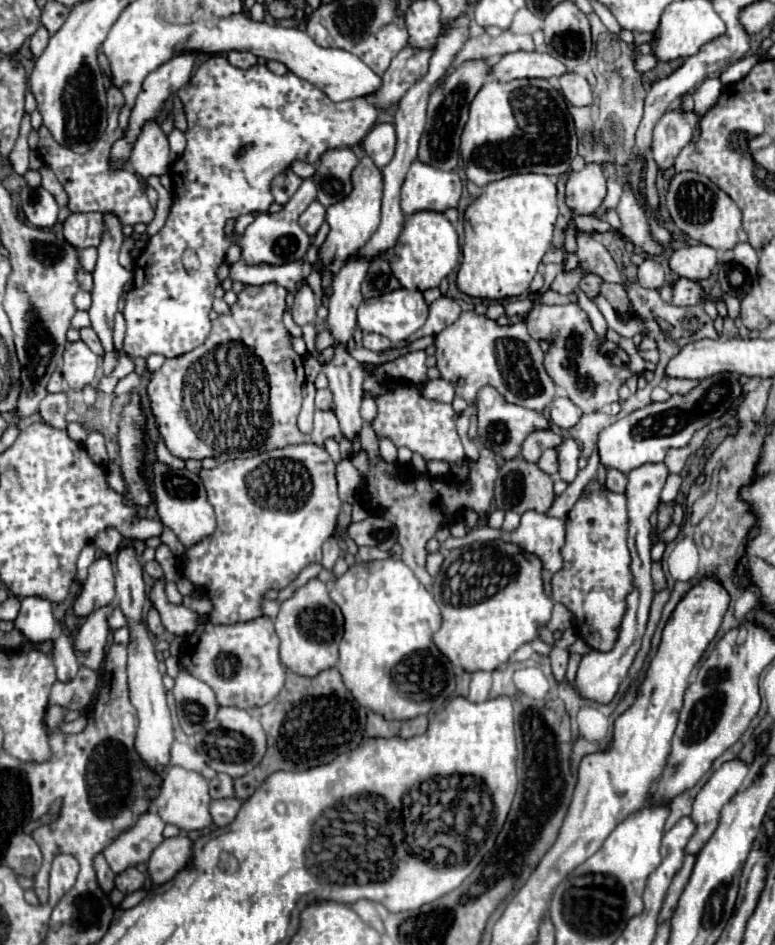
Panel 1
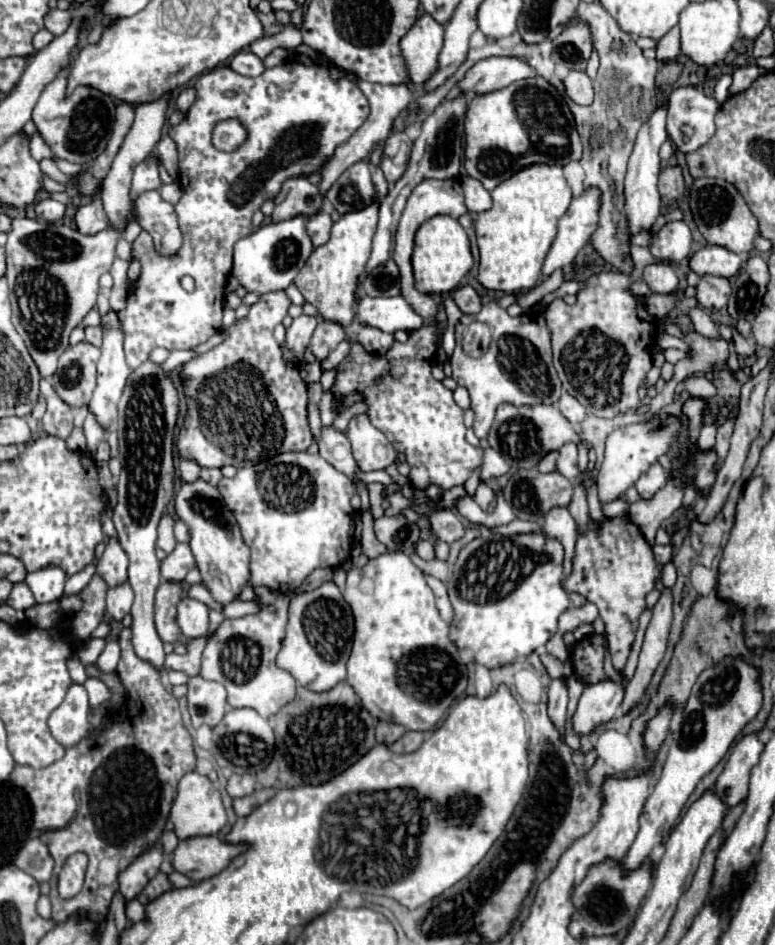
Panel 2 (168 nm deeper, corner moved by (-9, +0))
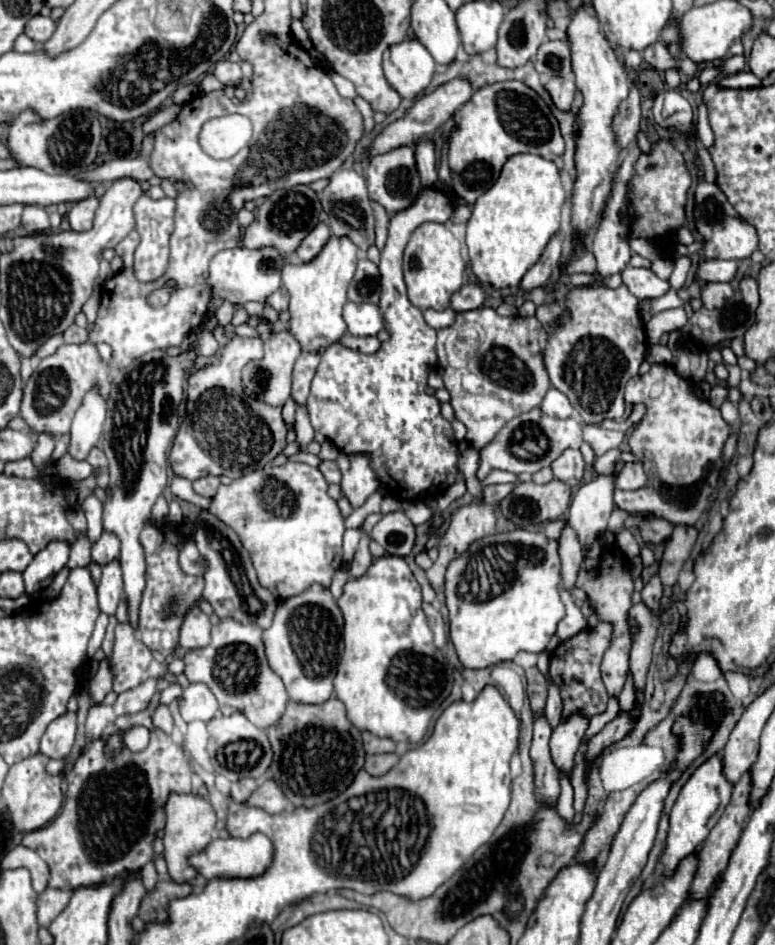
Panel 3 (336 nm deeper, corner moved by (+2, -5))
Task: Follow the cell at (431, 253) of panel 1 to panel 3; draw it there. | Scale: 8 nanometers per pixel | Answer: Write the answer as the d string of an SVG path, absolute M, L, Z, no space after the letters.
M422 223L404 249L404 281L410 303L422 311L442 311L450 307L450 297L462 287L464 269L462 243L448 231L448 227L442 223Z

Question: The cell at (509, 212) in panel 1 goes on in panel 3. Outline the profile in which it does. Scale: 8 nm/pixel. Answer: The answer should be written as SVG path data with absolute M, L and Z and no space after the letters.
M528 153L508 157L498 181L476 201L476 205L472 207L472 217L468 221L466 245L470 251L472 271L476 273L476 277L482 283L490 283L494 289L516 287L518 281L524 277L524 273L540 259L548 241L558 233L564 201L566 193L560 183L560 171L554 161Z

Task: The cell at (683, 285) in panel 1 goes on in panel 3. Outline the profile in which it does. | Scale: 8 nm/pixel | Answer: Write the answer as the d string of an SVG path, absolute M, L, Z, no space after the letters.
M708 283L702 289L702 301L704 307L708 309L718 309L726 305L726 301L730 301L732 295L734 295L734 287L730 283Z

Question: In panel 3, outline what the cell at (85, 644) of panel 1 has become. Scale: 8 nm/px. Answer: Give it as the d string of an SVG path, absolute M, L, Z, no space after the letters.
M114 559L102 567L102 579L98 585L98 603L100 611L106 615L114 615L118 601L122 599L122 569L120 561Z

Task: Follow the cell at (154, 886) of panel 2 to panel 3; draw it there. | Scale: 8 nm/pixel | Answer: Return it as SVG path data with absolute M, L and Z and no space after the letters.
M158 881L156 889L148 893L142 901L142 909L138 913L146 923L164 923L168 921L168 903L178 897L186 897L194 891L192 885L174 885L174 881Z

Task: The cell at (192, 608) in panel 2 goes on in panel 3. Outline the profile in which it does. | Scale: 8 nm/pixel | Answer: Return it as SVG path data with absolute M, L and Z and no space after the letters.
M196 605L194 609L190 609L190 613L186 615L186 621L182 623L180 647L186 651L206 647L210 643L210 629L212 625L210 625L208 615L202 613L200 607Z

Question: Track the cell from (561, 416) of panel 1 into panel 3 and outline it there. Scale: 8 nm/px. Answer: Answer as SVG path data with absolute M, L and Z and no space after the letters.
M550 387L548 393L544 395L542 403L540 403L540 409L550 415L550 417L558 417L558 419L568 419L572 415L572 403L568 401L568 397L558 391L556 387Z

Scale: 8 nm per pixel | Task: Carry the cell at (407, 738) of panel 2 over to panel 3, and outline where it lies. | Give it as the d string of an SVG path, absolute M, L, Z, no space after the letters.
M394 753L368 755L368 757L366 757L366 765L364 765L364 769L366 769L372 777L380 777L380 775L388 773L396 763L398 763L398 755L394 755Z

